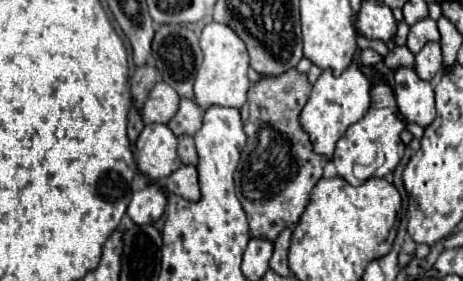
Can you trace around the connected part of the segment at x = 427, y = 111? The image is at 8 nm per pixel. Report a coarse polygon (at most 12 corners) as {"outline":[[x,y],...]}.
{"outline":[[413,69],[395,75],[403,117],[427,127],[435,119],[429,81]]}

